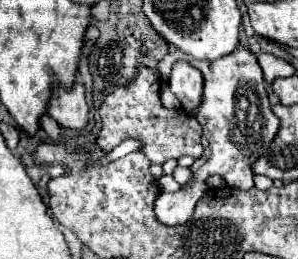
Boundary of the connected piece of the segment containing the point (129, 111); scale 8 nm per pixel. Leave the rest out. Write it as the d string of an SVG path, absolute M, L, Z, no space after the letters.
M139 67L139 73L135 79L115 89L103 99L103 105L99 109L101 115L101 131L97 135L97 145L109 153L113 147L117 147L125 139L139 139L143 143L143 151L147 151L147 157L151 163L165 163L167 159L179 159L183 155L199 157L203 155L201 145L201 127L199 123L187 115L183 109L165 109L159 99L159 77L149 67Z

